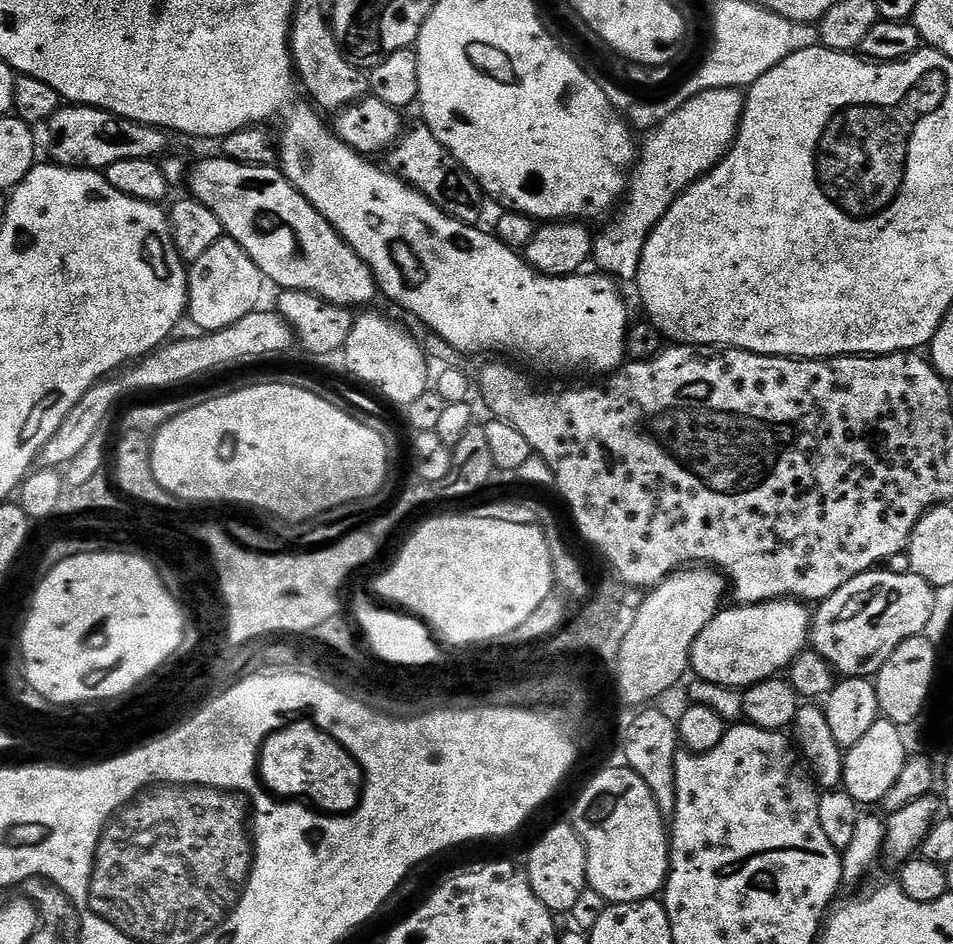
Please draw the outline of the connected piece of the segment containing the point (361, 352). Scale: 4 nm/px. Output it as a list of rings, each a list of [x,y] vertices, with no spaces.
[[[376,312],[357,315],[353,319],[350,338],[346,338],[342,349],[343,356],[344,364],[354,379],[377,388],[392,404],[406,406],[430,391],[428,360],[419,342],[402,325]]]

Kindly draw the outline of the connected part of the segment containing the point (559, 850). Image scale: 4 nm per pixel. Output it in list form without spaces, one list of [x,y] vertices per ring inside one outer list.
[[[571,823],[556,824],[536,845],[528,856],[526,871],[530,878],[530,886],[534,886],[534,894],[554,914],[571,913],[574,902],[588,887],[588,871],[586,870],[586,850],[580,836]]]

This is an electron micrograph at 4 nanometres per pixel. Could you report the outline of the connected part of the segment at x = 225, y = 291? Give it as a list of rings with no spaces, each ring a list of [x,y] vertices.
[[[227,238],[214,242],[214,246],[210,246],[210,250],[206,250],[206,254],[202,254],[202,258],[198,258],[198,262],[194,262],[188,268],[188,311],[187,315],[192,316],[192,320],[197,324],[201,333],[217,332],[226,326],[234,326],[234,322],[238,322],[238,318],[246,318],[246,314],[257,311],[260,295],[264,292],[264,284],[266,285],[266,277],[258,270],[258,266],[250,258],[250,254],[246,254],[246,250],[242,250],[242,246],[238,246],[238,242]]]

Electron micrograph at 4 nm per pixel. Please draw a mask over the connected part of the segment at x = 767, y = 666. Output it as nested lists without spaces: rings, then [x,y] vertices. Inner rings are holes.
[[[770,600],[766,604],[741,604],[739,606],[731,606],[732,608],[725,607],[723,610],[717,612],[716,617],[706,626],[706,630],[702,630],[702,634],[698,634],[698,638],[694,642],[692,647],[692,655],[690,657],[690,668],[694,673],[697,672],[699,679],[706,684],[717,684],[723,688],[735,688],[737,690],[743,690],[751,686],[751,684],[757,684],[763,680],[771,680],[779,677],[781,673],[787,670],[794,662],[794,658],[798,658],[800,652],[805,651],[810,644],[810,629],[812,626],[813,613],[810,611],[807,603],[798,600]]]

